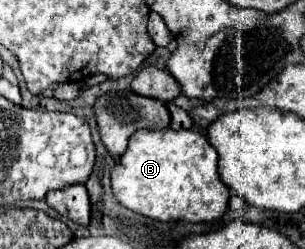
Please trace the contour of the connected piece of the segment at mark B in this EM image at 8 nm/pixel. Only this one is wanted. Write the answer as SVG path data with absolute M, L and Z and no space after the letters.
M195 129L135 131L129 139L127 151L123 153L123 157L119 157L119 161L113 167L111 187L121 205L155 221L213 221L225 213L229 201L229 189L217 175L217 151L211 147L207 137Z

